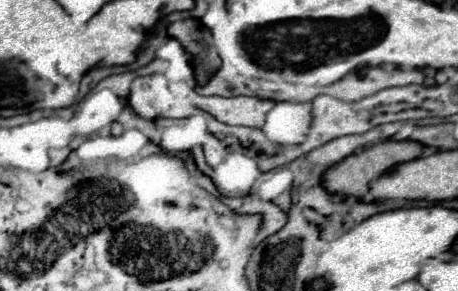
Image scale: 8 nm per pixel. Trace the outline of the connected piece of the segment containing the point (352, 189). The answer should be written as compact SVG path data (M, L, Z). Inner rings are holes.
M384 140L384 142L378 142L378 144L370 146L370 148L364 148L358 154L352 154L352 156L344 158L336 166L332 166L324 174L324 188L328 192L338 192L338 194L362 198L370 190L370 182L372 180L376 180L378 176L382 176L388 168L392 168L396 164L420 158L422 150L424 150L424 146L420 142L414 142L414 140L402 140L402 142L398 142L398 140Z

